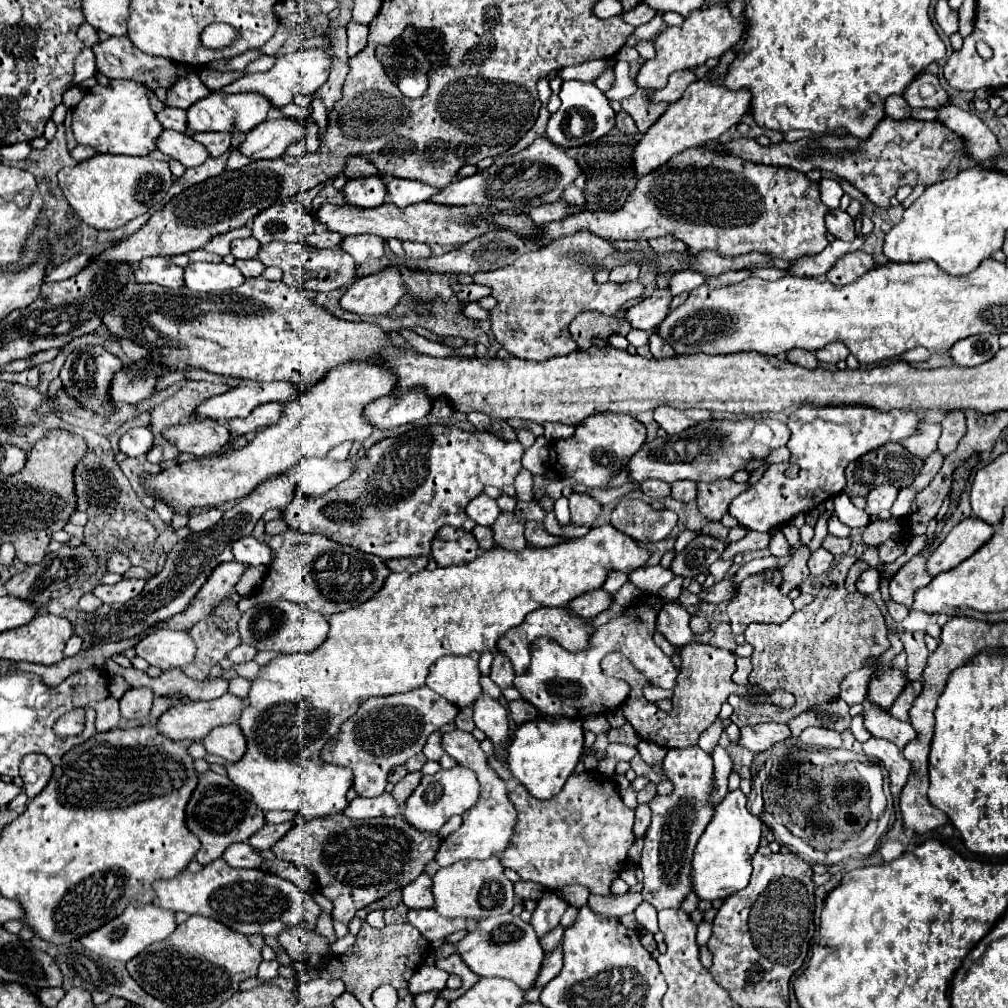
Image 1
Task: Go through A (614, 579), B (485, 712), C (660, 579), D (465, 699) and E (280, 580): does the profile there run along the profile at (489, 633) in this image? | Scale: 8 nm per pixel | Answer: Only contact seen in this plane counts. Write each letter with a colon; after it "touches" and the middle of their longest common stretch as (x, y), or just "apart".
A: touches (611, 572)
B: apart
C: touches (635, 569)
D: touches (440, 657)
E: touches (360, 603)

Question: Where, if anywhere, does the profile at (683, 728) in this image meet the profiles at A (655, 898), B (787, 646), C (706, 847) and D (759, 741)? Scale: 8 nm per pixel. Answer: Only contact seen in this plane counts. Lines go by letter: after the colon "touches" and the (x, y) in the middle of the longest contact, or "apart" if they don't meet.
A: touches (682, 748)
B: touches (766, 693)
C: apart
D: apart

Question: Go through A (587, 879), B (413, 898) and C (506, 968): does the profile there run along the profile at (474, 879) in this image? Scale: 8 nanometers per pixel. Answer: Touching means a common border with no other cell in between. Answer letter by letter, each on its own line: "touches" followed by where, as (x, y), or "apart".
A: touches (500, 861)
B: touches (432, 892)
C: touches (491, 916)

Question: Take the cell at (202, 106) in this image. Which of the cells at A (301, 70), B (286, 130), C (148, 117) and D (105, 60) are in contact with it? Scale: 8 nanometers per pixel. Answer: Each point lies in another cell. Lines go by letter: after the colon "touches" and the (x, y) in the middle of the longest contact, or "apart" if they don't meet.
A: touches (250, 91)
B: touches (255, 126)
C: apart
D: apart

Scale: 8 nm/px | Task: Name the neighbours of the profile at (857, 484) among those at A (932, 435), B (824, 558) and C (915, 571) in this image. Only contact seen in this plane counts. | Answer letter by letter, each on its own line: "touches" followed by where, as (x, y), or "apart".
A: touches (910, 452)
B: apart
C: apart

